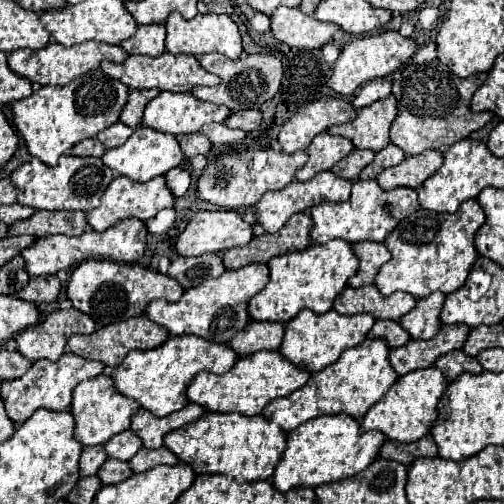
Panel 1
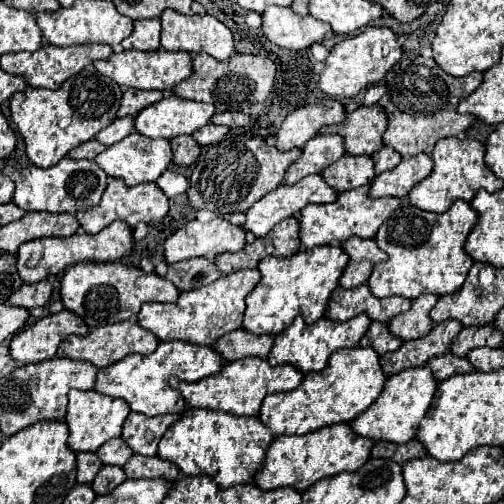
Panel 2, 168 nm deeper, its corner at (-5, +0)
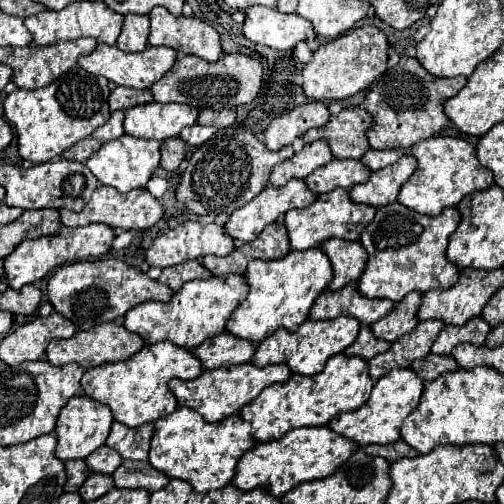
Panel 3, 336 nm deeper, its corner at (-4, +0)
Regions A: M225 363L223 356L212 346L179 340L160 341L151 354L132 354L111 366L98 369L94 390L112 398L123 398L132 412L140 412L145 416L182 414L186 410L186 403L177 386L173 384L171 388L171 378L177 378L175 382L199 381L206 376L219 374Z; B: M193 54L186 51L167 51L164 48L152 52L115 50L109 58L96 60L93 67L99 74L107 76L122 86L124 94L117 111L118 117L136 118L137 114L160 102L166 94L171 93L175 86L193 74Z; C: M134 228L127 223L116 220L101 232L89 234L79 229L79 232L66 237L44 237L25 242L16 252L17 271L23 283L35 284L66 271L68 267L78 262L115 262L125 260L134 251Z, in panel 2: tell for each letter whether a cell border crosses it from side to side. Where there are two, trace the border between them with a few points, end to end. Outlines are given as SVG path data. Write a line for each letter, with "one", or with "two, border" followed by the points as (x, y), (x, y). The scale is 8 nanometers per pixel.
A: one
B: two, border (123, 88), (160, 89), (166, 93)
C: one

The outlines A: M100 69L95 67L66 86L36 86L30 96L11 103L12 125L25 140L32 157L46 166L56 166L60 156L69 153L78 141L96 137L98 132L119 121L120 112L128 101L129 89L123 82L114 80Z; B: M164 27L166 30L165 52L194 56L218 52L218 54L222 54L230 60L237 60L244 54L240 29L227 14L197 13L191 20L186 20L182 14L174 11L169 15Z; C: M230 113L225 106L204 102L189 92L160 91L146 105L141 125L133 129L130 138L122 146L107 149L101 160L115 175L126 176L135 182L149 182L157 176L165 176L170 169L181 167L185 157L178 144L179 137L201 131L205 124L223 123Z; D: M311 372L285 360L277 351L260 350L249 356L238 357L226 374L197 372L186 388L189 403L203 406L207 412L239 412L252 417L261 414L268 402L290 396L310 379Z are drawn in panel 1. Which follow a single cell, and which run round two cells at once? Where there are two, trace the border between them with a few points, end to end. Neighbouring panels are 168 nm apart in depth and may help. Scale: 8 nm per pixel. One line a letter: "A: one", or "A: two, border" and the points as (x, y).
A: one
B: one
C: two, border (141, 125), (146, 125), (156, 131), (170, 133), (177, 139)
D: one

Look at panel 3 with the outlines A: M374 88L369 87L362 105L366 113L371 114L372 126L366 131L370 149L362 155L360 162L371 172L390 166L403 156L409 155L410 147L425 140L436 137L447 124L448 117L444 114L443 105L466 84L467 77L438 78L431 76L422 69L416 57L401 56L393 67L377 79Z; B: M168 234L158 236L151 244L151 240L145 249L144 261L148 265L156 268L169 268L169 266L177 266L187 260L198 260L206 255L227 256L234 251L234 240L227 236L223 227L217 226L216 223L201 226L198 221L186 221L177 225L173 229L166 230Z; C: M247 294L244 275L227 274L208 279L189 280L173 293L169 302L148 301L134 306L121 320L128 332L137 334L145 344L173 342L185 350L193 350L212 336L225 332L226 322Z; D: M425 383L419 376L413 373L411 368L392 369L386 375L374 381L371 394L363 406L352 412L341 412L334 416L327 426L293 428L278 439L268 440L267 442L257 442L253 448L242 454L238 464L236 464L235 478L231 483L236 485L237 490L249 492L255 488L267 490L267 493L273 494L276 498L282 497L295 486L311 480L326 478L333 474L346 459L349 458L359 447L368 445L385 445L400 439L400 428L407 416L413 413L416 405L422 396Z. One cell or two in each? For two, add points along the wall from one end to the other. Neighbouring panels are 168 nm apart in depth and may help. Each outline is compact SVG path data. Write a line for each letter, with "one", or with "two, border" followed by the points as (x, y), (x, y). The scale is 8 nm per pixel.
A: two, border (370, 149), (398, 146), (408, 150)
B: one
C: one
D: two, border (326, 426), (335, 433), (353, 440), (359, 446)

